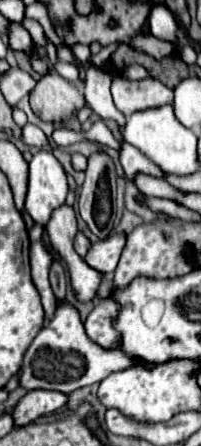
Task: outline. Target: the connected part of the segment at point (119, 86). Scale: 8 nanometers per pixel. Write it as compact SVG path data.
M116 78L111 86L111 94L115 106L125 117L129 117L129 114L133 114L135 110L171 104L171 90L153 78L145 78L145 80Z

